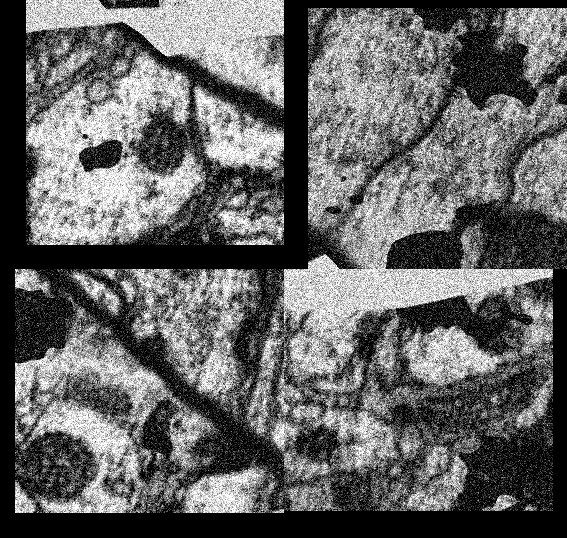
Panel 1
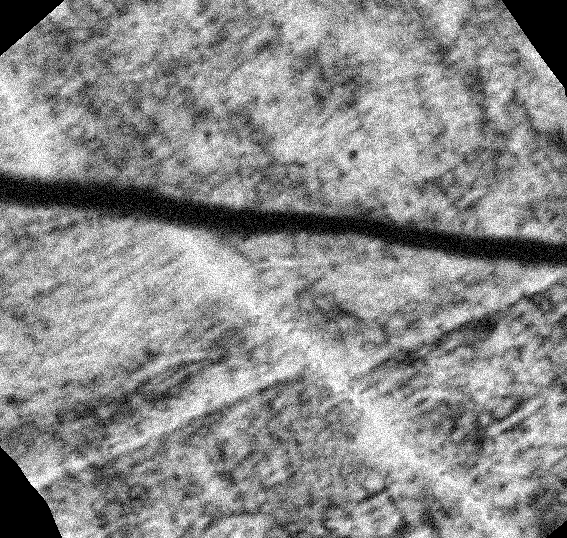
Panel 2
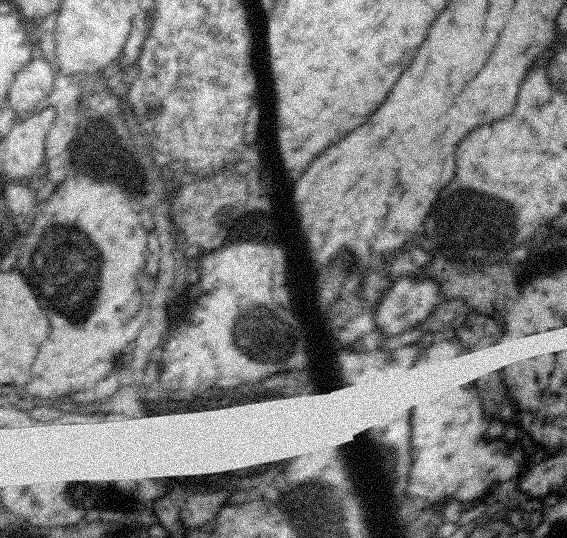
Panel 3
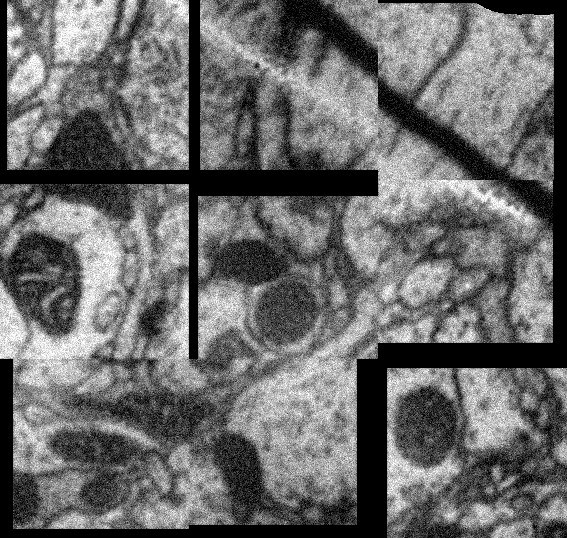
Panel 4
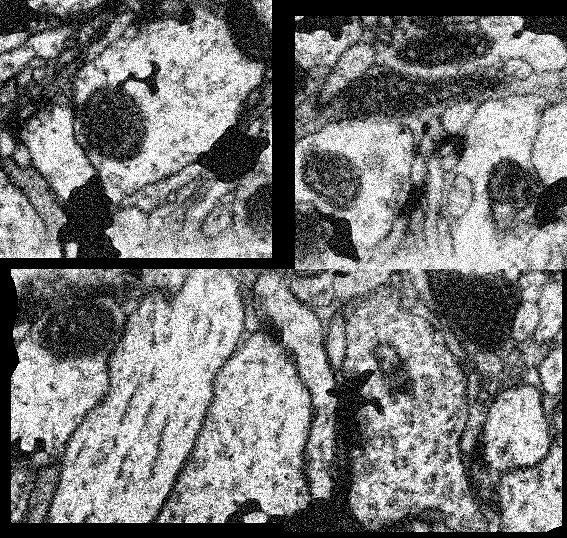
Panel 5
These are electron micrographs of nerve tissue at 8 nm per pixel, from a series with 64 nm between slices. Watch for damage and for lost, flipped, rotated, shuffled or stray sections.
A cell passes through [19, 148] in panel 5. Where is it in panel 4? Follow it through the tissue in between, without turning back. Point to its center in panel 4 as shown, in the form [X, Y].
[528, 403]

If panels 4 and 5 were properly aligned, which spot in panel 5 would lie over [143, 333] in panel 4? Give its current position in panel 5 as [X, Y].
[421, 184]

